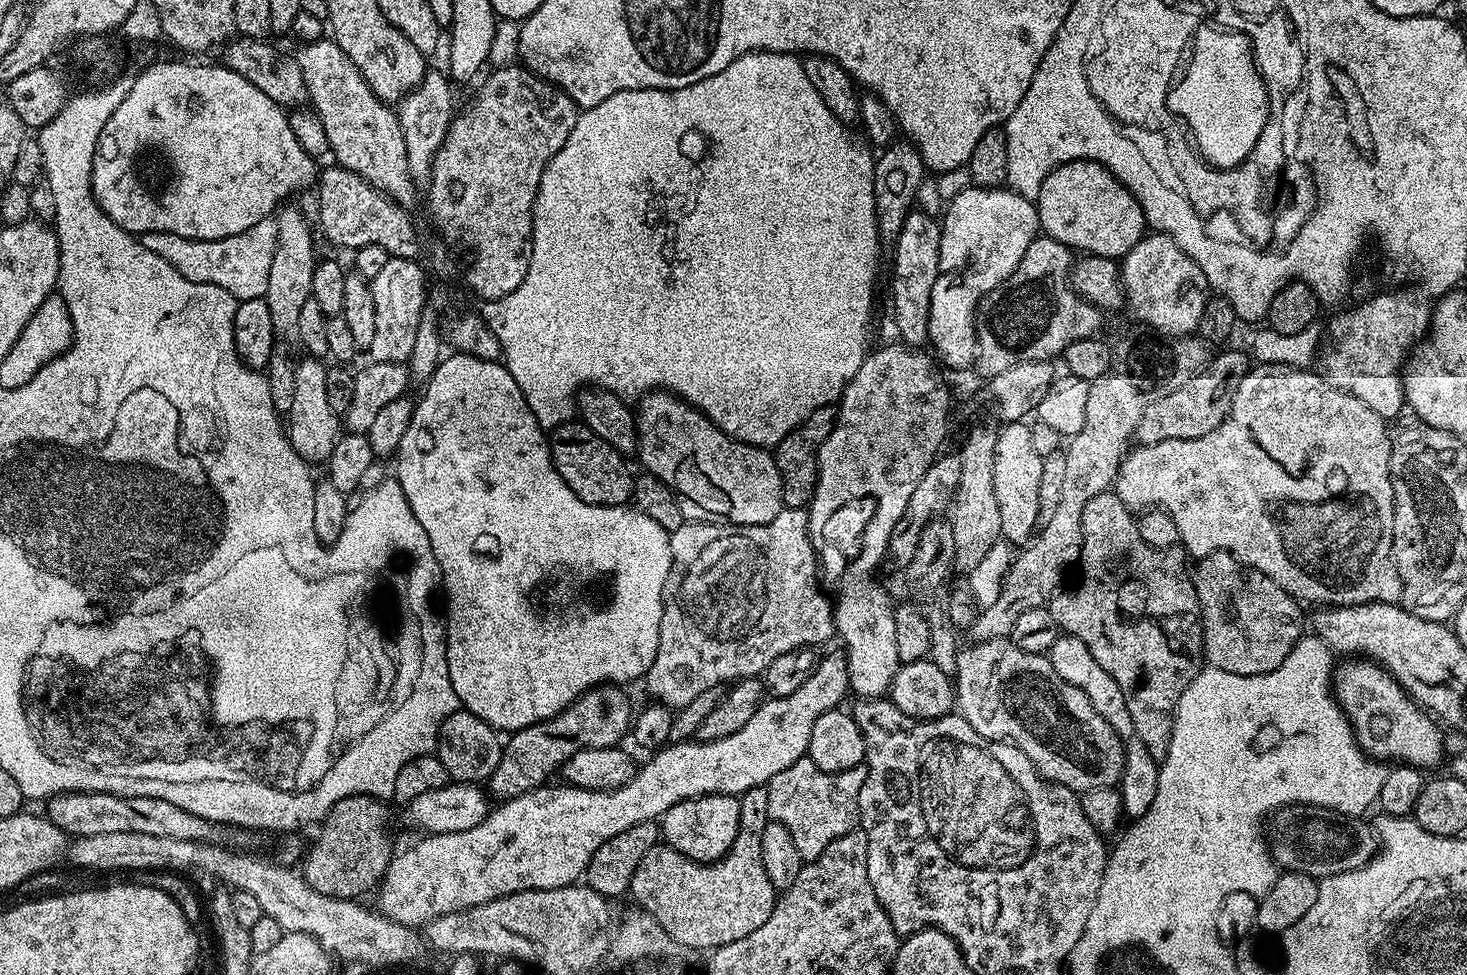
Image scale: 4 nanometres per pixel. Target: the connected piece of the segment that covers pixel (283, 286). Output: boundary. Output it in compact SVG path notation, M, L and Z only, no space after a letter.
M281 207L274 219L278 226L274 262L270 262L270 282L266 282L263 300L270 306L270 322L274 326L277 341L295 341L298 337L298 317L302 306L312 299L310 281L314 278L314 266L318 262L316 248L312 245L312 228L308 220L296 208Z

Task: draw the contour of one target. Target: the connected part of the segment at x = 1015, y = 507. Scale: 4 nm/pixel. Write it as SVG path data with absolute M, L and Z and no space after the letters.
M1008 422L1003 426L996 433L994 446L994 498L998 498L998 515L1002 518L1000 535L1009 540L1009 545L1023 545L1038 528L1038 485L1044 457L1034 451L1027 423Z

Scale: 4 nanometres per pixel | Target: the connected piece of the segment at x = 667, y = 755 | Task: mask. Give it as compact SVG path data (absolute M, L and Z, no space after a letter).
M837 650L829 656L821 655L816 661L816 669L794 690L794 694L774 696L765 699L754 718L742 726L730 738L705 740L703 742L669 743L655 754L647 757L645 764L637 767L636 775L628 784L623 784L610 792L595 792L589 788L552 789L552 786L541 786L526 794L518 794L518 798L497 803L488 813L488 817L478 826L470 826L470 830L458 830L454 834L425 835L425 840L417 842L413 848L404 853L393 855L384 879L378 885L380 892L379 911L388 919L405 924L416 930L434 918L442 918L446 914L454 914L458 910L466 910L474 906L482 906L486 902L494 902L494 898L509 896L515 892L526 890L554 890L575 885L576 880L588 871L590 858L594 858L594 850L602 846L602 842L610 842L614 834L622 834L622 830L630 830L630 826L638 826L638 822L647 820L659 821L670 806L683 800L699 796L735 796L751 788L763 788L774 774L786 770L794 762L805 759L810 746L810 730L822 714L839 709L844 695L849 695L848 661L843 651Z

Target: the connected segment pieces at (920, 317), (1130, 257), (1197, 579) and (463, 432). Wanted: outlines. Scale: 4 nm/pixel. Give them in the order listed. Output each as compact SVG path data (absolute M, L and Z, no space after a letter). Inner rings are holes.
M914 210L902 222L902 231L892 252L892 320L901 341L909 346L923 345L928 338L930 294L938 278L940 261L940 225L937 217Z
M1160 232L1144 235L1134 250L1122 257L1119 269L1127 311L1132 311L1133 318L1144 323L1141 325L1150 326L1153 333L1164 338L1190 336L1199 329L1202 310L1210 295L1206 274L1194 266L1171 238Z
M1211 552L1208 556L1199 557L1197 564L1200 565L1197 566L1196 572L1194 571L1194 583L1198 594L1198 602L1200 603L1200 621L1204 624L1203 659L1213 668L1226 670L1230 674L1242 674L1243 676L1266 674L1267 672L1272 672L1278 666L1282 666L1282 662L1286 662L1290 650L1306 632L1306 612L1304 616L1303 610L1305 611L1305 609L1302 607L1301 601L1295 600L1290 594L1286 594L1286 590L1282 590L1282 586L1278 586L1273 580L1266 578L1266 574L1262 574L1253 568L1247 568L1240 561L1234 559L1230 552Z
M459 350L453 351L451 354L453 356L445 355L441 359L440 364L434 370L434 374L429 378L427 384L423 385L421 392L424 393L421 394L420 401L418 399L415 401L412 417L410 418L410 426L406 426L406 434L403 436L400 448L394 457L394 463L396 463L394 478L402 486L402 494L406 494L406 502L410 502L410 510L414 510L414 518L418 518L418 522L422 522L422 530L426 530L426 538L434 550L434 558L440 563L442 592L444 588L444 596L448 599L448 616L446 615L446 627L448 630L446 658L448 663L446 671L450 674L450 682L454 686L454 694L460 699L461 705L478 718L482 718L482 722L486 722L491 728L495 728L501 733L511 734L531 724L542 722L551 716L557 716L562 709L569 708L581 694L588 692L591 688L597 688L600 684L624 686L627 685L627 680L636 680L639 676L640 679L647 677L650 666L658 654L660 623L664 613L664 583L666 582L666 574L670 574L670 562L672 561L670 534L662 526L658 526L658 522L654 522L654 519L646 514L642 514L635 506L622 504L598 506L597 504L582 502L582 498L578 498L578 494L574 494L574 490L570 490L570 486L566 486L566 482L562 482L562 474L558 474L558 470L552 464L552 450L549 437L546 435L545 429L541 428L538 421L534 418L530 406L526 406L526 398L522 394L522 390L518 390L518 382L514 382L514 378L508 373L508 369L504 367L503 363L494 360L483 360L477 356L470 355L469 352L461 352Z

